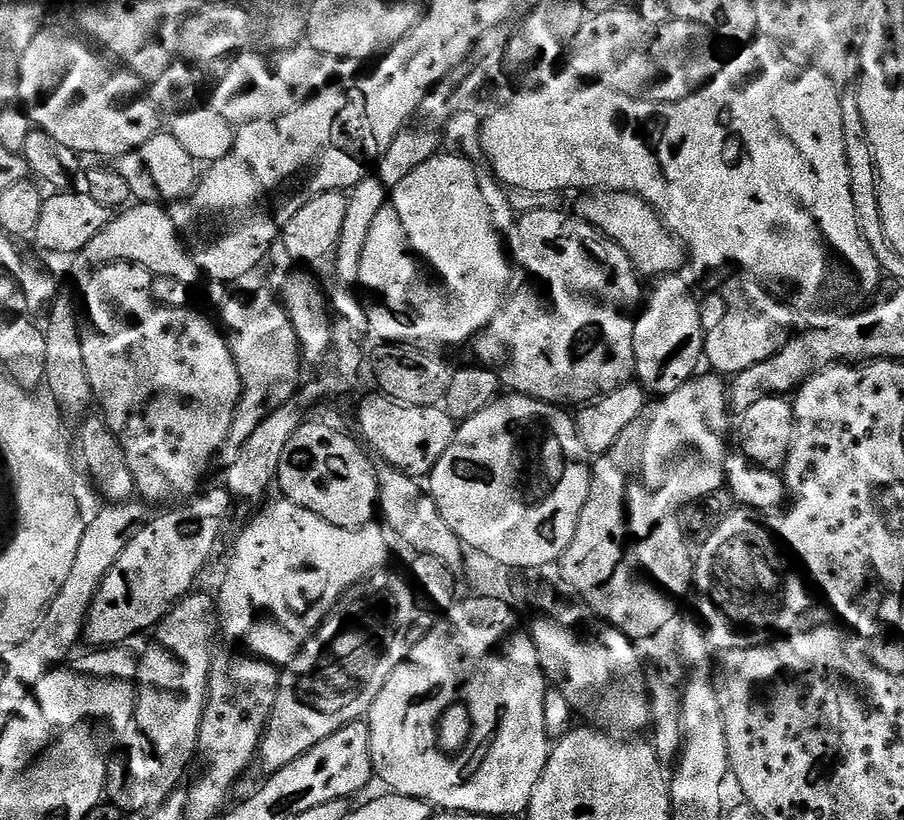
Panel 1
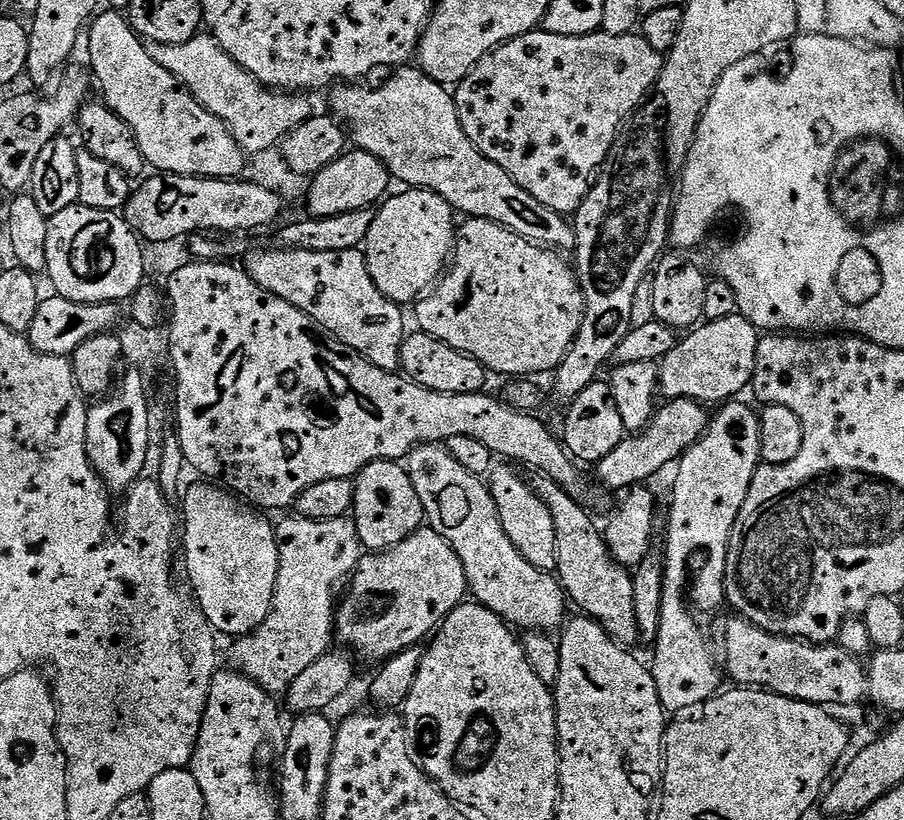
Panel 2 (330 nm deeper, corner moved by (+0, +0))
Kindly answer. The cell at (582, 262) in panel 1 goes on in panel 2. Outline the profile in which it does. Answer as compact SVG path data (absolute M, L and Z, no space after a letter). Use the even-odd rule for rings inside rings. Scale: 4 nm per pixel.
M475 218L465 219L459 225L456 242L446 271L441 275L438 283L431 291L415 301L415 327L419 331L438 338L438 342L446 342L446 346L450 346L454 350L458 350L462 354L466 354L470 358L482 362L482 366L487 368L489 373L496 375L497 372L500 376L508 376L507 378L532 378L535 377L535 372L551 373L560 365L562 358L566 358L566 354L570 350L570 346L582 326L582 318L584 317L584 295L580 289L580 282L575 267L569 261L567 264L560 256L563 255L559 251L533 244L531 240L514 234L509 228L501 224L495 224L489 220L477 220Z

